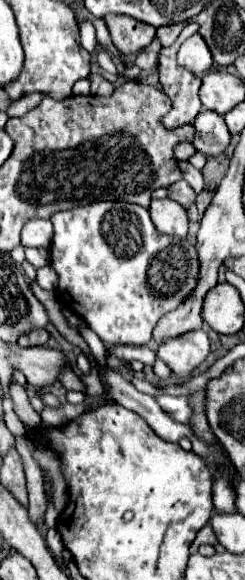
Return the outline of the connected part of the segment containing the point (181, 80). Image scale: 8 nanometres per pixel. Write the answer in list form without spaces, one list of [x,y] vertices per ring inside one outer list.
[[[188,23],[174,45],[162,47],[158,59],[159,83],[162,91],[170,97],[172,109],[160,119],[164,127],[176,129],[194,121],[194,117],[202,111],[202,103],[198,97],[200,79],[188,69],[177,63],[177,53],[180,45],[198,31],[196,23]]]

